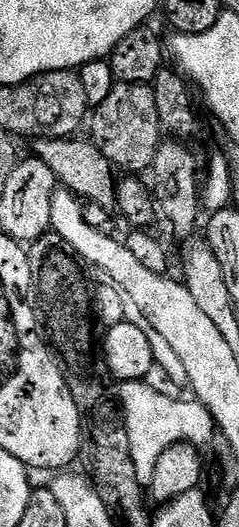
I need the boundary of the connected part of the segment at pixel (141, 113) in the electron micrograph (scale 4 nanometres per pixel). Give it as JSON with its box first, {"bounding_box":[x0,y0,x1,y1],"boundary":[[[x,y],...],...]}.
{"bounding_box":[89,83,161,175],"boundary":[[[117,83],[113,91],[109,91],[105,103],[94,106],[89,117],[89,129],[90,125],[91,144],[98,147],[101,155],[105,155],[116,170],[127,175],[143,175],[150,170],[161,140],[157,99],[150,84]]]}

